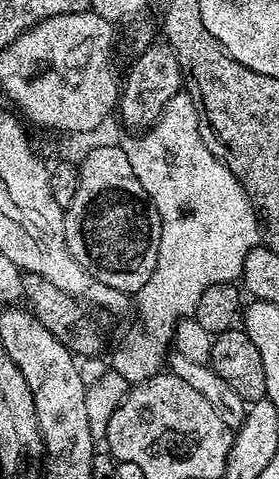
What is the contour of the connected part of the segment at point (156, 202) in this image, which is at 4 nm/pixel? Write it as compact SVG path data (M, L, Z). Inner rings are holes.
M180 91L173 95L173 99L169 99L169 103L163 108L163 114L140 137L143 138L140 139L139 146L133 149L131 162L137 179L141 179L141 187L145 187L149 195L157 218L157 267L153 269L148 283L135 294L135 309L138 309L143 321L143 331L129 334L111 359L114 371L131 385L147 381L162 372L179 321L194 314L201 295L209 287L221 282L236 282L242 276L243 264L249 251L261 241L261 226L255 208L251 206L243 184L215 156L215 150L209 144L201 124L199 107L190 92Z

